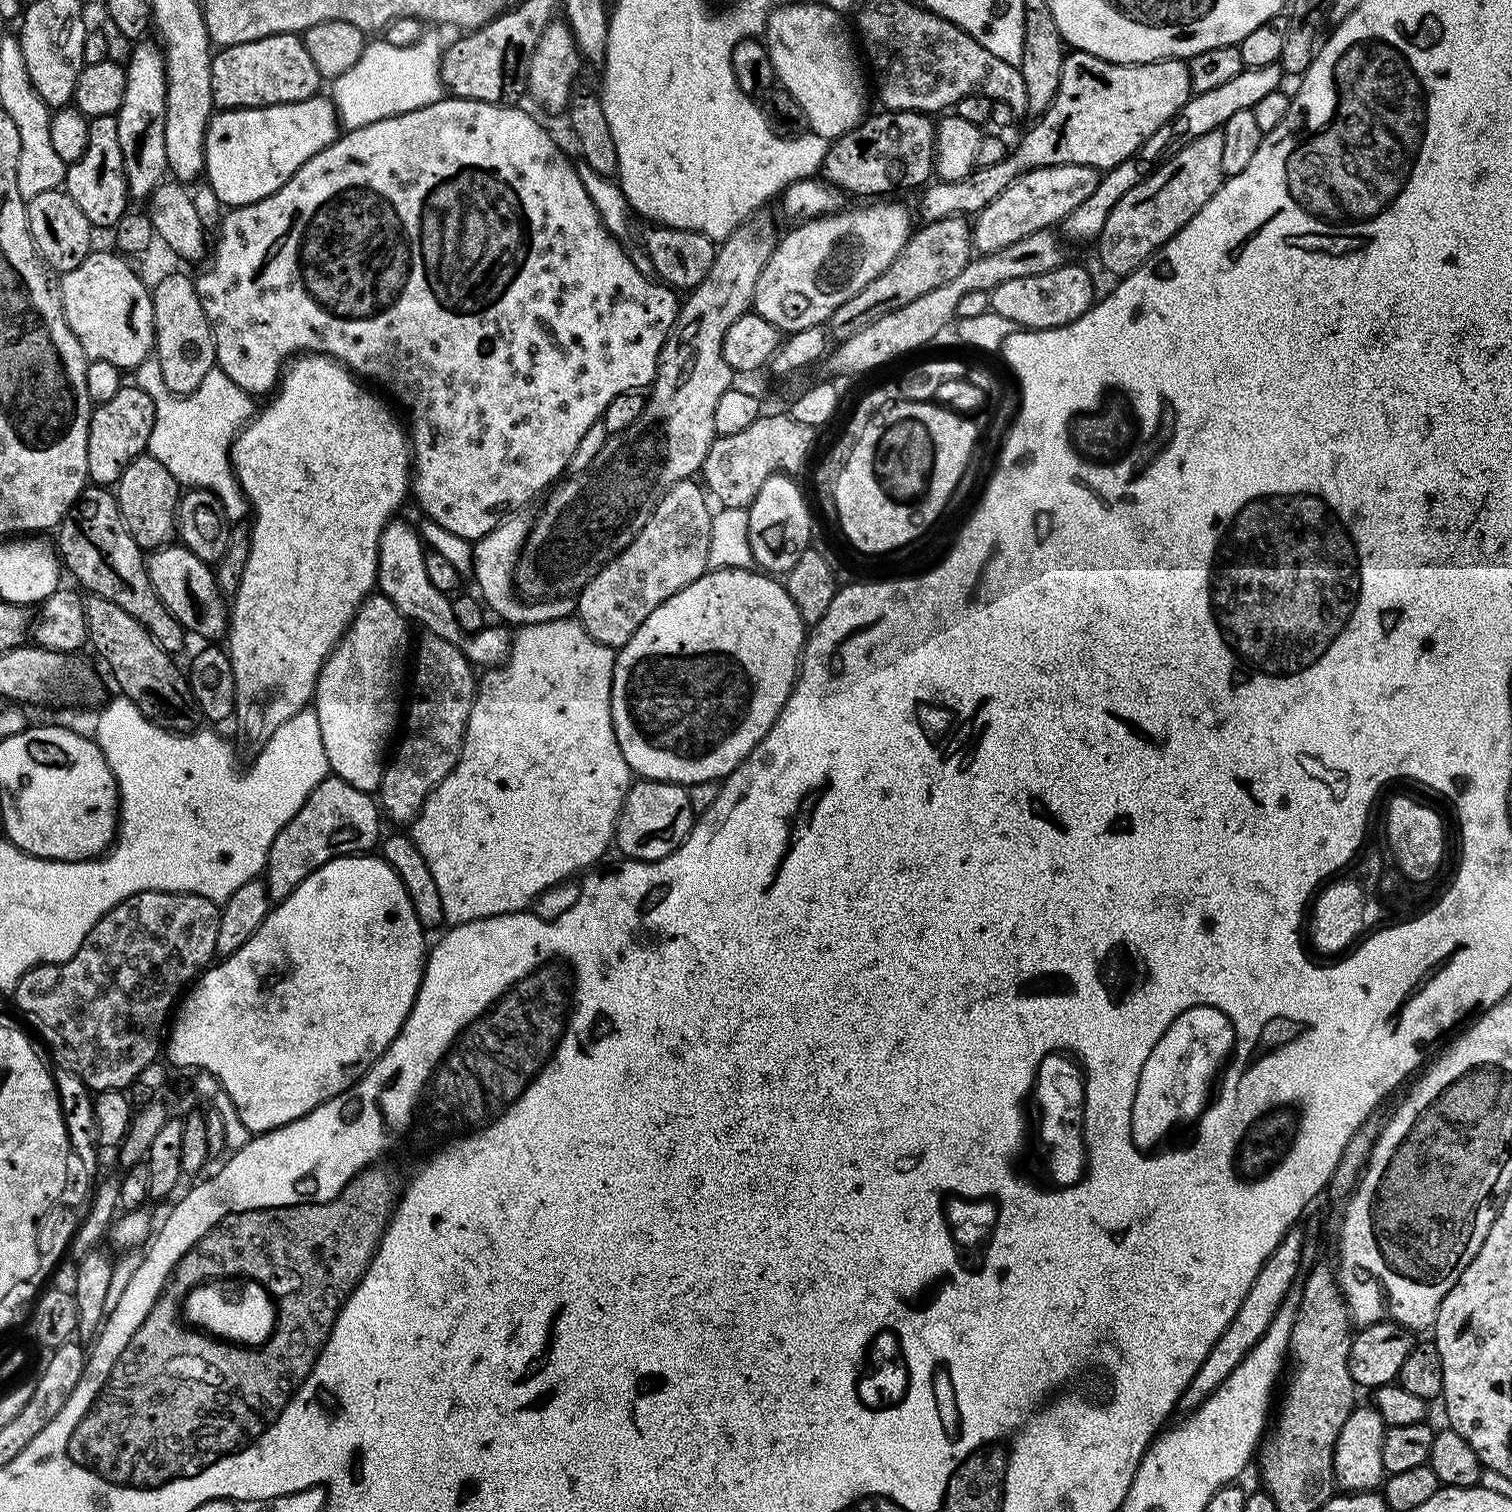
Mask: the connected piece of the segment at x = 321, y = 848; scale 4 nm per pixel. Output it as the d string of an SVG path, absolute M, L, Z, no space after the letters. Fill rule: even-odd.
M327 775L306 798L306 802L282 826L268 851L268 863L262 881L268 890L268 899L279 902L289 896L314 870L326 866L339 856L368 854L381 843L380 820L382 812L371 795L334 775Z

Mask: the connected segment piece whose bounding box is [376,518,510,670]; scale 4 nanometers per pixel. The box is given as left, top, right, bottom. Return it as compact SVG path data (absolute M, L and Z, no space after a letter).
M393 518L380 535L378 546L378 570L376 571L376 583L379 591L398 606L404 619L418 623L424 627L425 633L442 638L446 642L455 644L460 653L468 660L468 663L480 670L491 670L504 663L508 659L510 647L510 632L507 627L491 628L485 626L478 632L465 634L454 622L454 610L449 593L437 590L426 575L426 558L424 553L426 545L417 529L412 528L401 518Z

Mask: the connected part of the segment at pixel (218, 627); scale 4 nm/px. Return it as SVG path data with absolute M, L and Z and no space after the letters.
M173 542L163 548L149 551L146 556L148 577L158 598L178 618L189 633L205 636L205 641L216 642L225 635L230 623L230 608L225 593L216 585L216 573L209 561L198 558L191 550Z

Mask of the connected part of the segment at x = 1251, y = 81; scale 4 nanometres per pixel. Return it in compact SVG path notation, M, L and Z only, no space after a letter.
M1279 63L1268 64L1262 68L1244 69L1236 78L1226 82L1223 86L1218 86L1215 90L1210 90L1193 95L1189 101L1173 116L1167 124L1160 127L1155 134L1144 144L1143 155L1156 156L1172 139L1187 141L1208 132L1219 129L1231 115L1238 113L1242 109L1248 109L1257 105L1267 94L1281 89L1284 71Z

